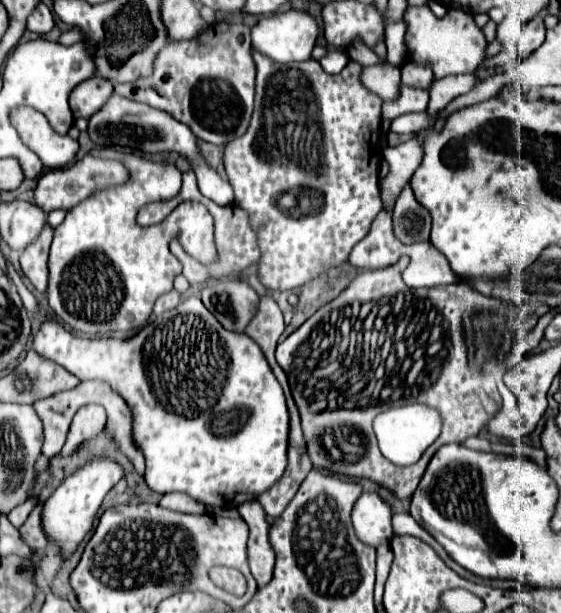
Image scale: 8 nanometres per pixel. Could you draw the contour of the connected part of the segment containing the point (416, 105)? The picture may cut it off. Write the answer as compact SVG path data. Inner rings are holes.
M400 85L400 95L382 105L382 119L392 121L392 119L412 113L412 111L426 111L428 97L430 97L428 89Z

